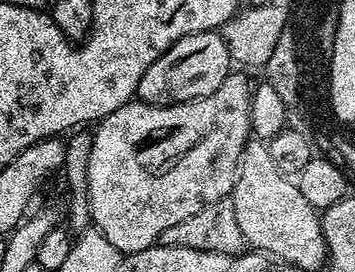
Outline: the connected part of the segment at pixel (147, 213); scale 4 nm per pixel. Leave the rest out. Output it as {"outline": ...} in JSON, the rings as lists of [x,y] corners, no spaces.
{"outline":[[[232,72],[212,94],[204,98],[194,98],[191,102],[173,102],[170,106],[151,106],[148,102],[132,100],[126,102],[121,108],[109,112],[94,127],[91,134],[91,151],[87,153],[87,199],[91,209],[91,222],[94,229],[101,231],[105,240],[109,240],[109,244],[113,244],[113,248],[119,250],[120,255],[136,254],[145,248],[156,245],[162,239],[163,233],[169,228],[173,228],[173,224],[181,224],[181,220],[193,216],[207,203],[216,201],[217,194],[214,194],[215,162],[211,158],[215,158],[219,154],[219,134],[231,138],[234,136],[235,130],[241,129],[242,126],[244,129],[245,124],[250,123],[251,91],[252,89],[249,85],[247,86],[246,80],[238,72]]]}

